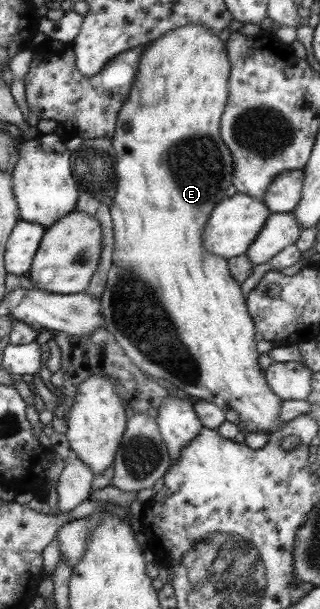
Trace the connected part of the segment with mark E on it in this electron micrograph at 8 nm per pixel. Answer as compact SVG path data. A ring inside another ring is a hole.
M188 24L154 40L153 44L143 46L143 58L140 59L135 84L119 112L115 135L110 138L116 157L114 174L116 174L117 184L113 202L109 207L113 220L115 249L107 285L99 299L102 301L103 316L106 318L105 329L114 335L118 344L126 350L126 354L136 362L136 366L140 367L140 370L154 378L163 378L171 382L176 388L188 396L193 396L198 401L208 401L222 408L226 415L226 421L238 427L239 432L243 432L245 436L256 431L264 432L270 436L281 426L280 408L283 400L272 392L272 388L267 382L266 373L258 363L261 353L256 350L256 340L254 340L257 331L254 328L255 321L254 317L248 314L250 309L246 308L247 300L240 292L240 283L231 275L227 259L216 256L214 252L208 252L203 240L207 220L210 219L211 212L217 205L214 202L220 202L222 198L226 197L226 188L230 184L234 184L235 180L234 157L232 152L228 152L224 142L220 140L220 122L230 98L230 74L231 61L227 52L227 44L202 24Z

